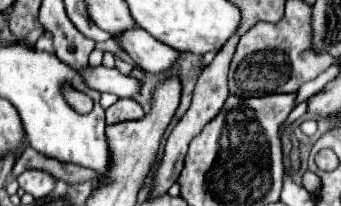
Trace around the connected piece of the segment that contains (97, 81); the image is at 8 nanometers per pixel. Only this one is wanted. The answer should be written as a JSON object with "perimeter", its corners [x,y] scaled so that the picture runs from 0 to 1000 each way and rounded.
{"perimeter":[[[305,316],[293,325],[246,325],[229,345],[252,422],[293,442],[293,451],[334,451],[346,471],[387,471],[411,442],[411,393],[393,374],[358,364],[346,335],[317,335]]]}

